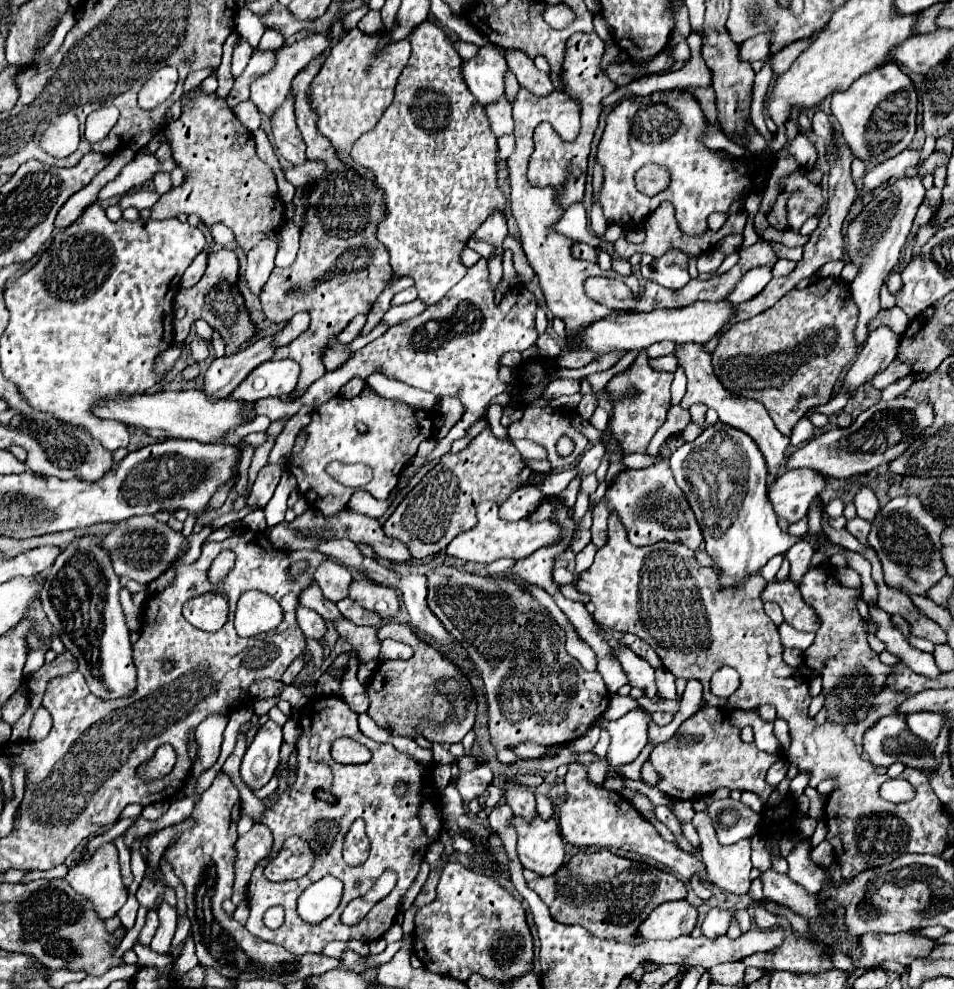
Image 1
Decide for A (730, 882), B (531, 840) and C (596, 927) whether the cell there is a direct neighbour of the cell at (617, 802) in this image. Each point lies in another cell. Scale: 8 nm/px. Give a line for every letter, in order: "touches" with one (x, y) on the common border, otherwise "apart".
A: touches (705, 868)
B: touches (558, 827)
C: touches (673, 874)

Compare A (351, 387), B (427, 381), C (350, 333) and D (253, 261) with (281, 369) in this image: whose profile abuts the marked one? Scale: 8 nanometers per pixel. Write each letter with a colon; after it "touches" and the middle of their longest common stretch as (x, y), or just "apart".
A: apart
B: touches (265, 397)
C: apart
D: apart

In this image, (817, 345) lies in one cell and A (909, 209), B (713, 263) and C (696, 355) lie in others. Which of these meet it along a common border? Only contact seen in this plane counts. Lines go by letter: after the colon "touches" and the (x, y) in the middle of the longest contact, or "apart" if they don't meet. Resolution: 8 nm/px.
A: touches (857, 315)
B: apart
C: touches (746, 397)

